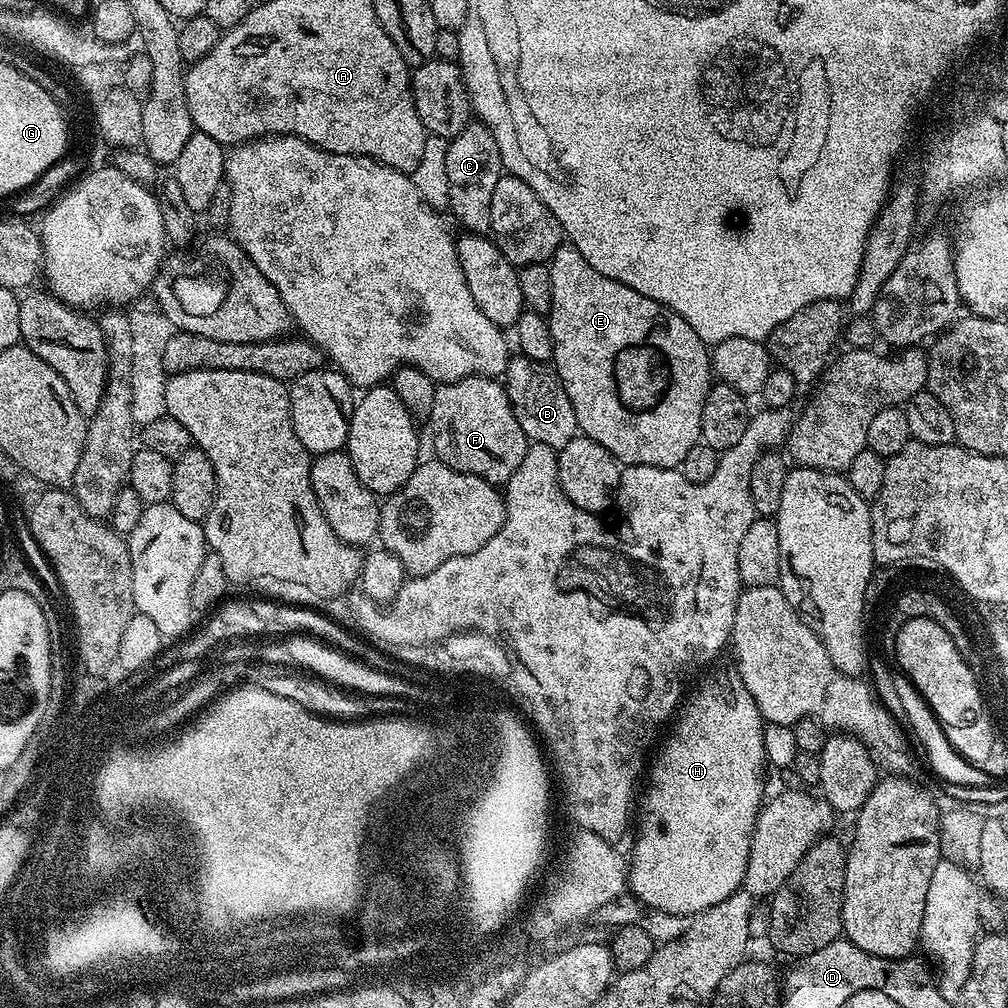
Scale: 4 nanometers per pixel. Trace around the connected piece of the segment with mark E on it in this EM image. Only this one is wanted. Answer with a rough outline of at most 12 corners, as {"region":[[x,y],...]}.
{"region":[[567,242],[551,363],[577,429],[679,469],[714,383],[704,341]]}

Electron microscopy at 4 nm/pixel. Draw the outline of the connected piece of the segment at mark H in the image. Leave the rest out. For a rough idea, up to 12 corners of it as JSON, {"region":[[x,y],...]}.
{"region":[[710,677],[652,768],[627,887],[688,918],[743,885],[766,721]]}

